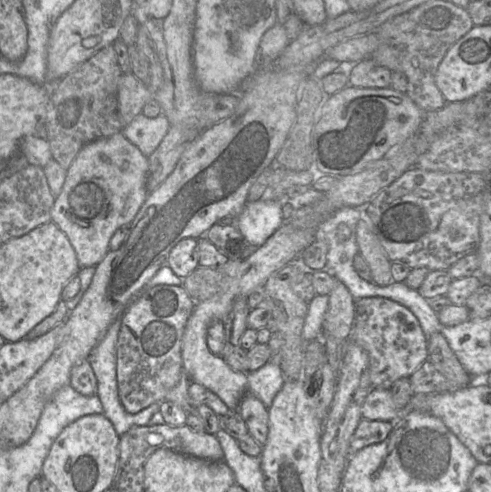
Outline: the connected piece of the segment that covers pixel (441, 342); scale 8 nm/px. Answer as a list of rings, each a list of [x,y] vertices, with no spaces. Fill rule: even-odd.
[[[440,332],[428,337],[427,349],[428,359],[453,383],[453,387],[465,387],[470,384],[472,376],[461,365]]]

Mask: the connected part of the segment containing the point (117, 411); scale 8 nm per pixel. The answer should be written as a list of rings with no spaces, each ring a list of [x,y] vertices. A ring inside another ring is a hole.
[[[122,315],[118,316],[108,328],[102,340],[95,346],[90,353],[88,360],[97,379],[97,395],[102,403],[103,414],[108,418],[119,436],[127,432],[132,426],[148,425],[149,420],[154,413],[160,411],[160,403],[153,403],[147,408],[136,414],[128,413],[121,404],[118,394],[116,359],[117,359],[117,342],[121,328]]]

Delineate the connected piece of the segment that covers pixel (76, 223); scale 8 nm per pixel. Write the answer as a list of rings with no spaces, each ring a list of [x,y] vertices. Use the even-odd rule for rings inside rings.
[[[122,132],[86,144],[67,170],[62,191],[51,208],[51,221],[67,236],[83,267],[96,266],[110,250],[109,242],[121,226],[129,226],[147,198],[148,157],[132,144]]]

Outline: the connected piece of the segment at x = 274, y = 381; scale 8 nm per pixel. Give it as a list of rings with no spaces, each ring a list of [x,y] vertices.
[[[280,352],[272,355],[259,369],[246,373],[248,393],[257,397],[269,408],[276,394],[285,382],[285,376],[280,368]]]

